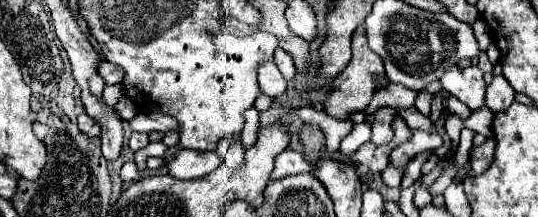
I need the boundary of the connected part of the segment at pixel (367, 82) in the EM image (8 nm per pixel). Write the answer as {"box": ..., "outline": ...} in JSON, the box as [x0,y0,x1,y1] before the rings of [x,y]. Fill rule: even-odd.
{"box":[323,27,385,119],"outline":[[[359,27],[355,33],[353,33],[353,41],[351,41],[351,51],[353,51],[353,57],[349,61],[349,65],[333,79],[331,83],[331,89],[327,93],[327,99],[323,101],[323,107],[325,107],[325,113],[335,117],[335,119],[349,119],[351,113],[357,113],[357,111],[365,111],[365,107],[369,105],[373,93],[375,93],[375,77],[383,77],[385,75],[385,69],[381,65],[381,59],[369,49],[367,41],[365,41],[365,27]]]}

